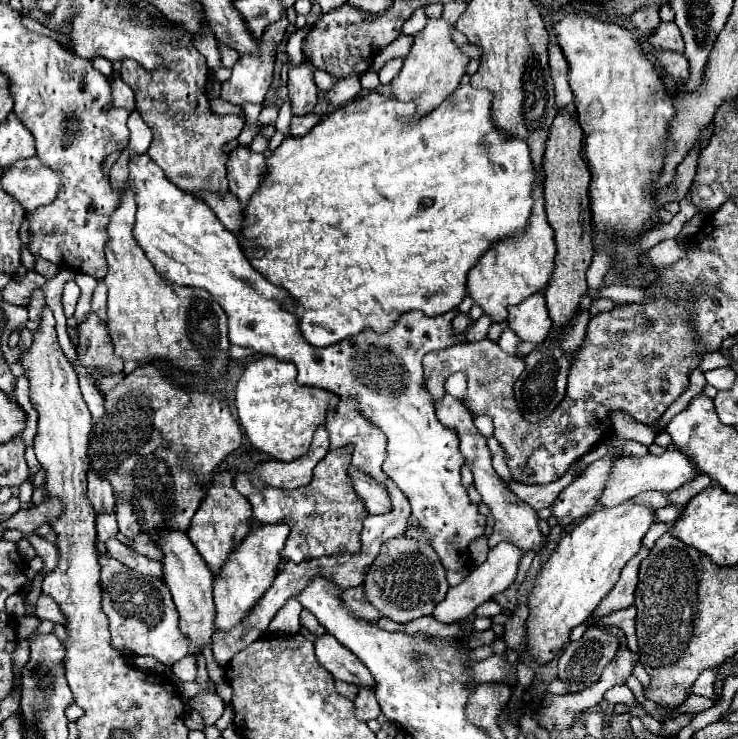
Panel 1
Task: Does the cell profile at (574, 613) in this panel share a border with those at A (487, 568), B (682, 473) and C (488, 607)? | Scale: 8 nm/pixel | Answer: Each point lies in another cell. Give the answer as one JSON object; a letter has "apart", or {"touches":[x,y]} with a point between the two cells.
{"A":"apart","B":{"touches":[617,504]},"C":"apart"}

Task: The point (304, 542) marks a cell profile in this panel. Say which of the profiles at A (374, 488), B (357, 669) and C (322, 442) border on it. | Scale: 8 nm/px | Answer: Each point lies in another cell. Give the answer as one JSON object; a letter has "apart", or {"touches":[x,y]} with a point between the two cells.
{"A":{"touches":[354,491]},"B":"apart","C":{"touches":[280,487]}}

